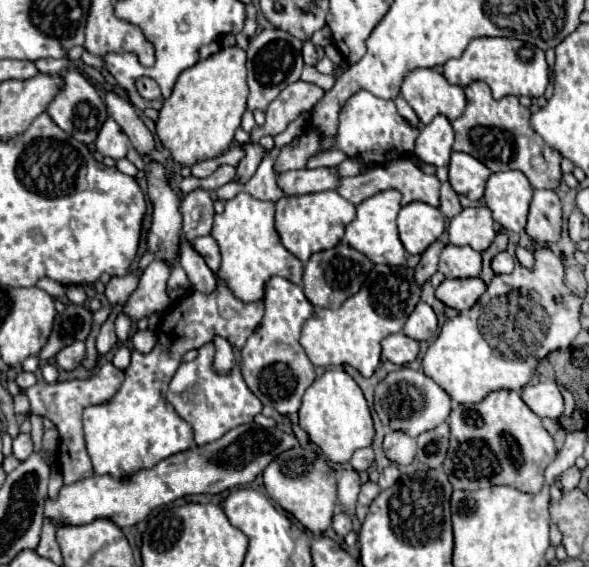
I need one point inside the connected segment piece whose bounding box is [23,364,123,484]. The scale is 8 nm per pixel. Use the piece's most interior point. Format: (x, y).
(63, 403)

